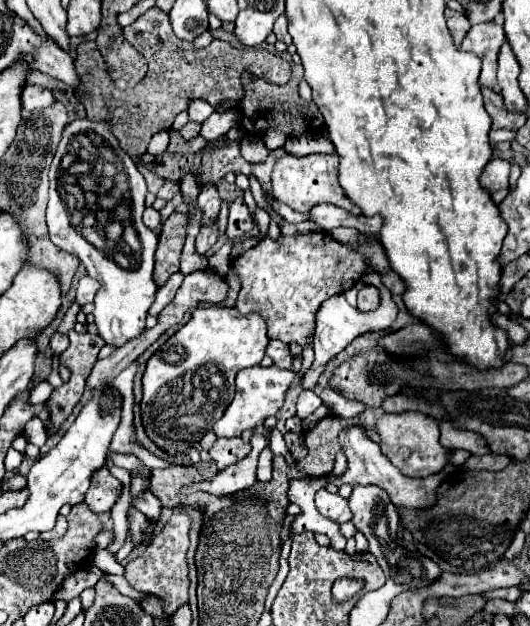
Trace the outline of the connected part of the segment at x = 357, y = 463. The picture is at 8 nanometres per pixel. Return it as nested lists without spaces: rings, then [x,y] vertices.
[[[348,427],[340,433],[340,445],[348,457],[348,469],[344,471],[344,475],[340,477],[330,477],[328,481],[336,487],[348,483],[348,485],[378,485],[384,491],[388,491],[390,499],[394,505],[398,507],[410,507],[410,509],[424,509],[424,507],[432,507],[434,505],[434,495],[436,489],[440,487],[440,483],[448,477],[448,473],[452,473],[456,467],[454,465],[446,465],[446,469],[438,475],[430,475],[426,479],[412,479],[402,475],[396,467],[390,465],[389,459],[382,455],[378,443],[370,441],[366,437],[366,433],[362,431],[362,427]]]

